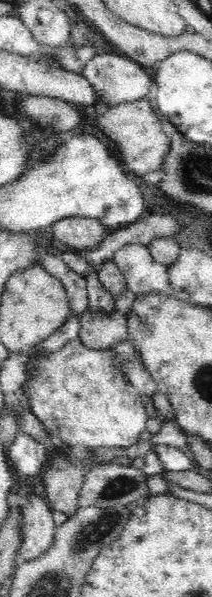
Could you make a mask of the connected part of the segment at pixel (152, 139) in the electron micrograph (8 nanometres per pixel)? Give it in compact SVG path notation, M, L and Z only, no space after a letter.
M147 97L100 110L96 126L115 145L115 154L123 162L125 170L129 170L133 176L143 176L163 167L163 161L171 149L171 138L163 130L163 117L153 109Z

